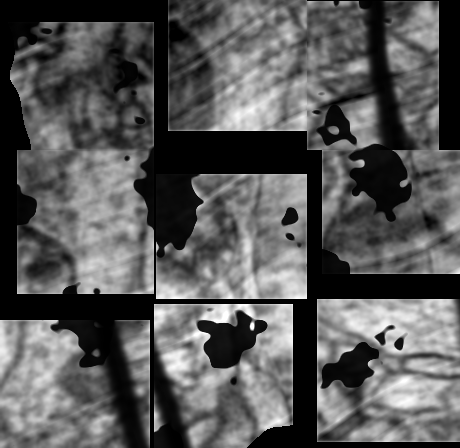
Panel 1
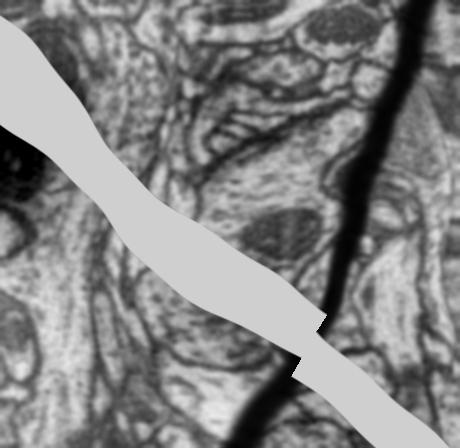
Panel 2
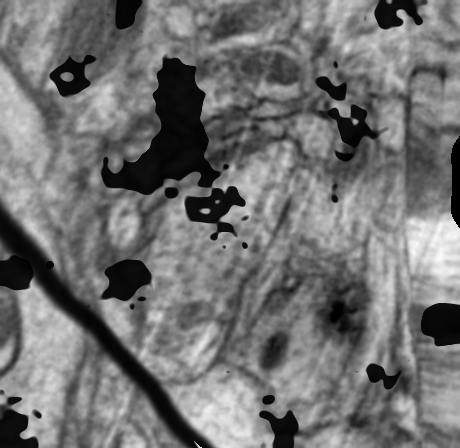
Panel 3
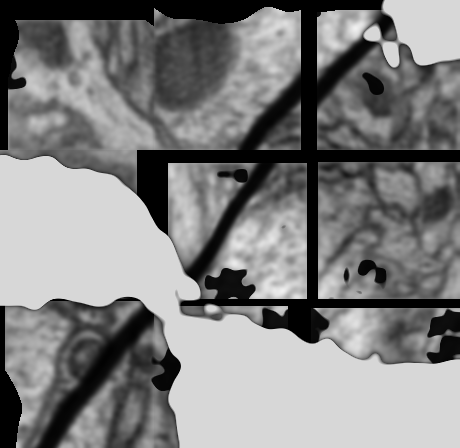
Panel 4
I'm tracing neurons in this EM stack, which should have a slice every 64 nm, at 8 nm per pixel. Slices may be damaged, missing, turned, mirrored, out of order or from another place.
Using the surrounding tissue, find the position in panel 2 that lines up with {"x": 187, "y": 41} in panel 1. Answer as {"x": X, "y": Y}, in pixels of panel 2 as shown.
{"x": 69, "y": 54}

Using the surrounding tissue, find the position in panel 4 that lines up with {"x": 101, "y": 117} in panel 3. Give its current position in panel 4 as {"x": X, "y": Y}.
{"x": 194, "y": 131}

